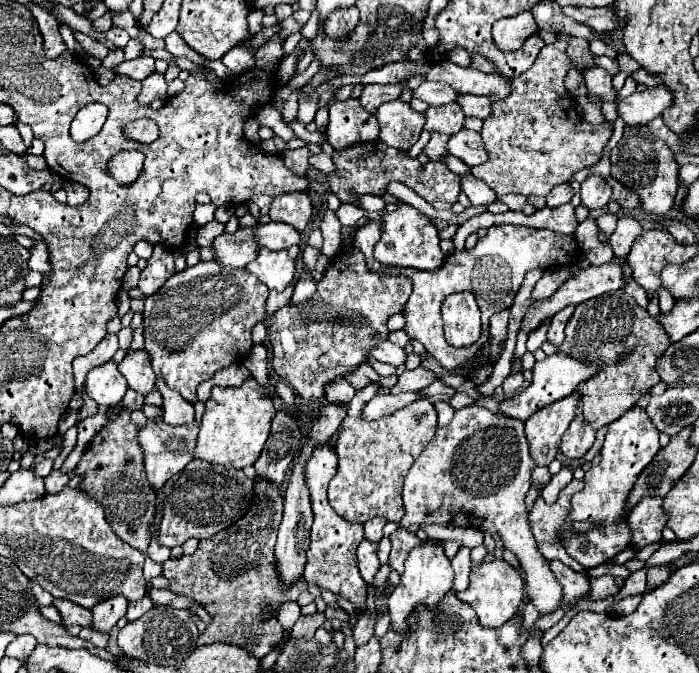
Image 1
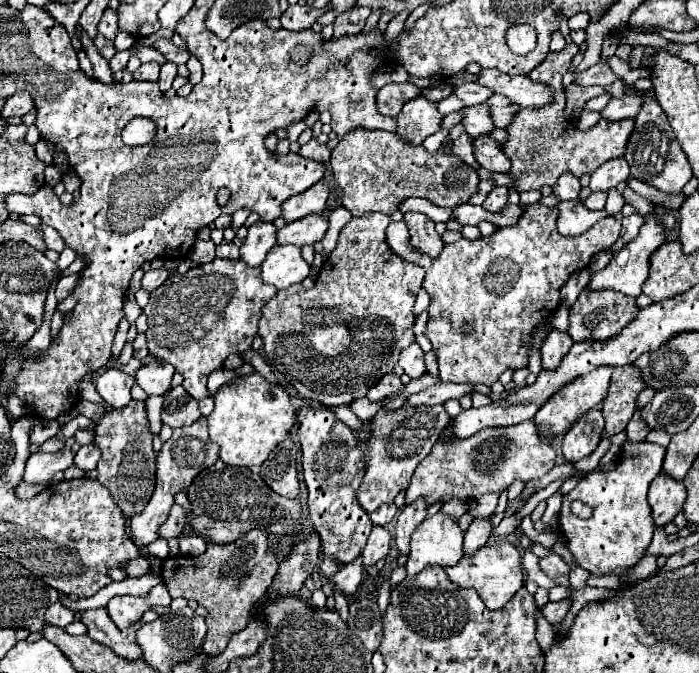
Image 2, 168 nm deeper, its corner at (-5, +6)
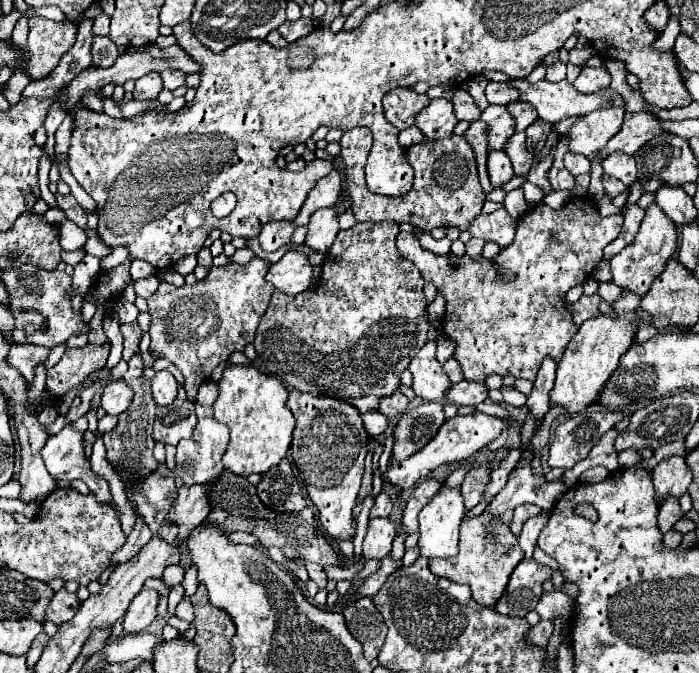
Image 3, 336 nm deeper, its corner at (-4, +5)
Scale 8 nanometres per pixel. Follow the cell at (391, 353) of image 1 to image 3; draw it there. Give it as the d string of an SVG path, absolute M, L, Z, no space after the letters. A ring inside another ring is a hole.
M431 340L409 364L409 372L413 374L413 390L427 402L441 402L451 386L449 376L435 358L435 350L437 342Z

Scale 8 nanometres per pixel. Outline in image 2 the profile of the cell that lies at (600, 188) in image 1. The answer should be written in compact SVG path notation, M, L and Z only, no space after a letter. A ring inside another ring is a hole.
M622 157L610 159L604 165L600 165L592 175L590 175L590 189L592 191L610 191L614 189L620 181L626 181L630 177L628 165Z

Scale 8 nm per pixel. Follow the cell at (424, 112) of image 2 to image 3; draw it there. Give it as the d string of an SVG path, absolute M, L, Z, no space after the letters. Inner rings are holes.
M445 98L431 100L431 104L417 114L417 128L429 140L449 138L457 126L457 122L459 120L453 114L453 104Z

